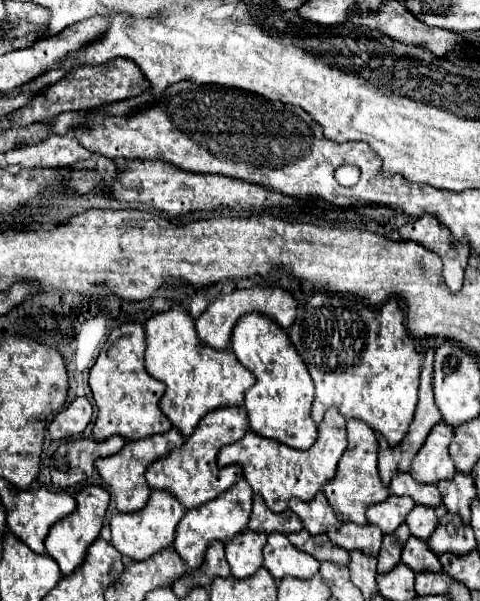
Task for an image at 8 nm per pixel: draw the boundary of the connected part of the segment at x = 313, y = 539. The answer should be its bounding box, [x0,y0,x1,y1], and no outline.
[288,529,350,567]

